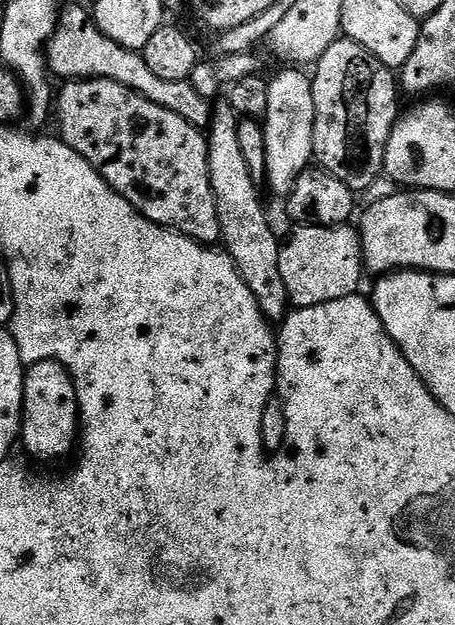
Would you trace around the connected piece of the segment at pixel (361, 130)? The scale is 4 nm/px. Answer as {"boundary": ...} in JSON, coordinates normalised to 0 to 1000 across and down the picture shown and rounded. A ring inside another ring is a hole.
{"boundary":[[[747,62],[734,66],[705,88],[705,94],[690,99],[692,125],[681,125],[688,139],[688,171],[692,173],[692,195],[688,197],[688,242],[690,256],[699,269],[727,277],[758,299],[782,306],[807,302],[842,277],[842,256],[855,229],[855,216],[864,210],[868,195],[881,186],[877,155],[881,142],[873,134],[873,123],[848,104],[840,104],[822,88],[802,82],[793,69]]]}

